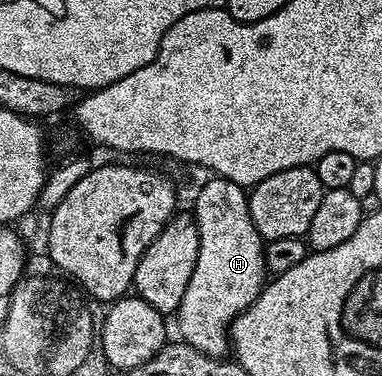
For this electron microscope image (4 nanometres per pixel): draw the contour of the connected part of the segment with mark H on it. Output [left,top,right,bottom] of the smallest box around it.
[174,177,266,359]

